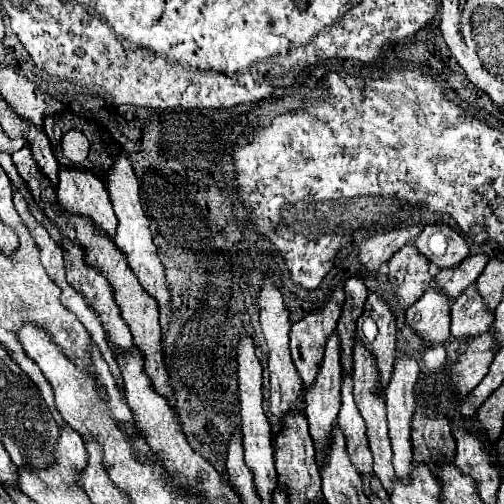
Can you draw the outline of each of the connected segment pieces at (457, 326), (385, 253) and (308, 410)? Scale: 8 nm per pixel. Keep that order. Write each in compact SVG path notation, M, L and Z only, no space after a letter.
M469 285L455 301L453 301L453 325L451 335L475 337L485 333L493 325L493 311L489 311L483 303L483 297L477 291L477 285Z
M415 223L409 227L397 227L397 229L369 237L367 243L361 245L359 261L367 267L367 271L379 269L379 265L383 261L389 261L397 249L401 249L405 243L413 241L413 237L417 237L421 233L421 229L423 229L423 225Z
M333 333L327 339L325 355L313 385L305 389L305 415L309 421L309 433L315 441L315 447L329 437L329 429L337 419L341 407L341 353L339 353L339 335Z

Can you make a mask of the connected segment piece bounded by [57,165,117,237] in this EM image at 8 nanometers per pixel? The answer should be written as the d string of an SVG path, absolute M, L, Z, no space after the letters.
M61 165L57 199L63 209L91 217L101 231L113 237L113 229L117 227L117 217L111 209L107 189L95 173Z

